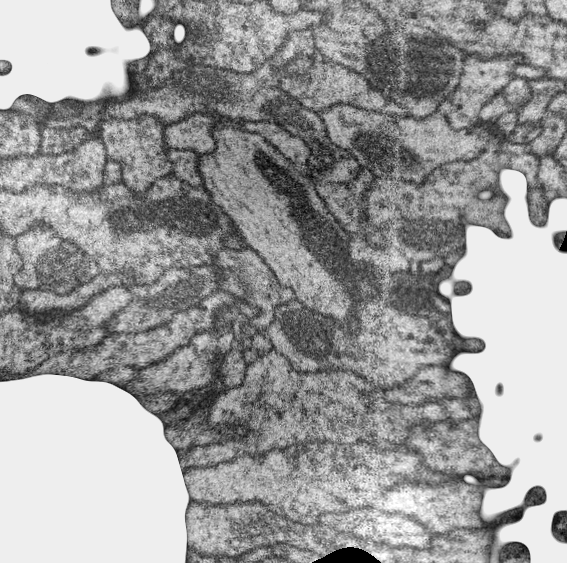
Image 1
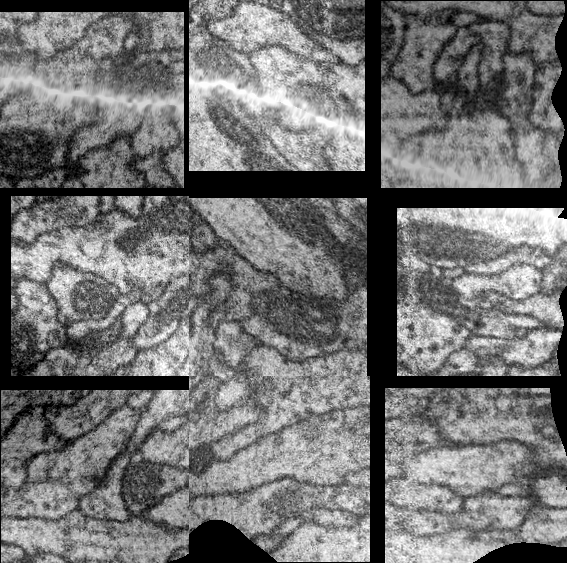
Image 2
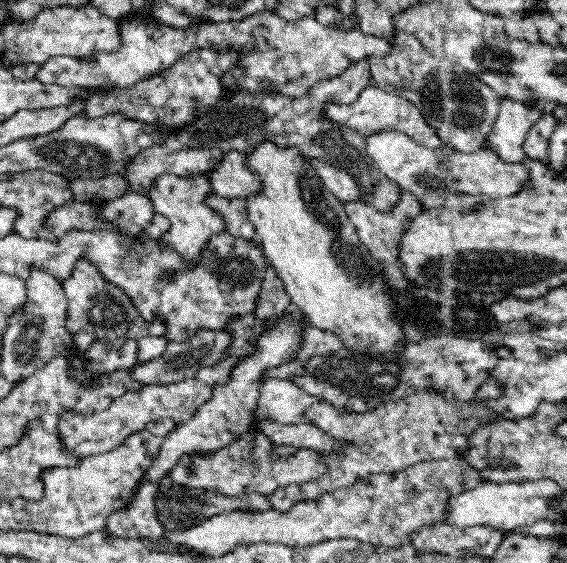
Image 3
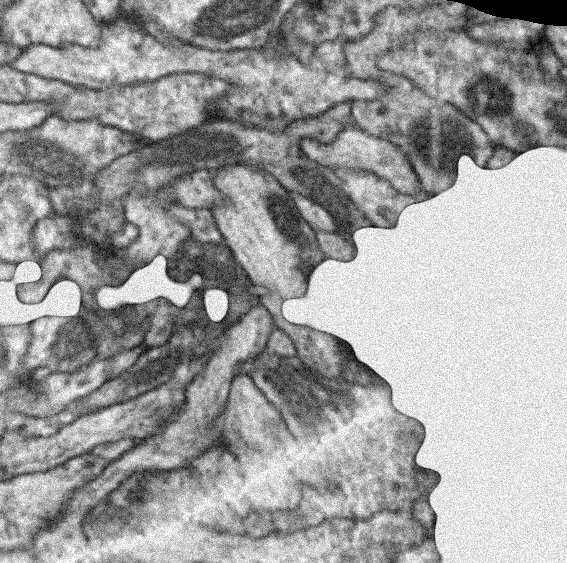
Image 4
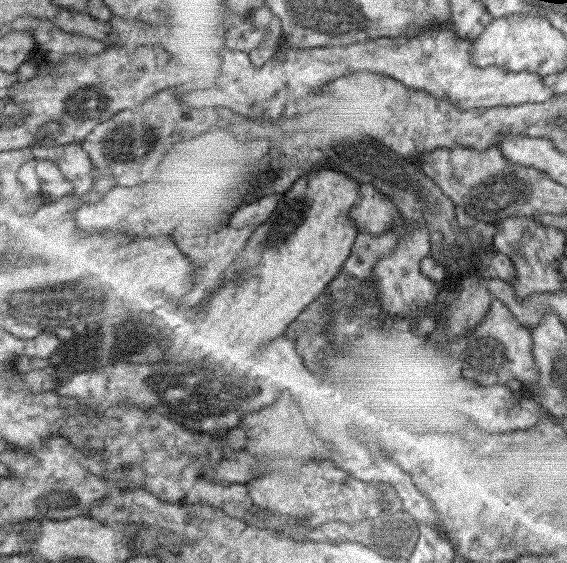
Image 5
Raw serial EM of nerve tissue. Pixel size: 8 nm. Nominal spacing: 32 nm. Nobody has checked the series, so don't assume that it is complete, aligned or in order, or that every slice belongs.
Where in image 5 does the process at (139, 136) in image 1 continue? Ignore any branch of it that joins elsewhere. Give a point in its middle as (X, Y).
(401, 289)

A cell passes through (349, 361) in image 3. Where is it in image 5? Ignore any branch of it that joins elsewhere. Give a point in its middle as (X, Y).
(206, 397)

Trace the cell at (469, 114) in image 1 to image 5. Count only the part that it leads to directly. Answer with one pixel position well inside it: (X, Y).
(75, 165)

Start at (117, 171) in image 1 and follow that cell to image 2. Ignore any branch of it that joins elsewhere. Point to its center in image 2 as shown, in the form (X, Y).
(107, 200)

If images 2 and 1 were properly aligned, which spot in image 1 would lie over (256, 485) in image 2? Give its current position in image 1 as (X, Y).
(228, 501)

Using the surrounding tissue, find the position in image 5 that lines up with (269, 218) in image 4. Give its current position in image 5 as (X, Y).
(301, 229)

